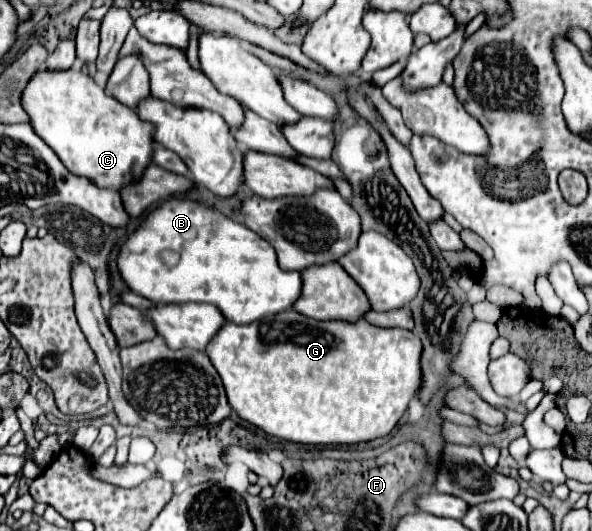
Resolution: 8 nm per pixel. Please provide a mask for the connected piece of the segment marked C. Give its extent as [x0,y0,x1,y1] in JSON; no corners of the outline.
[21,70,153,190]

